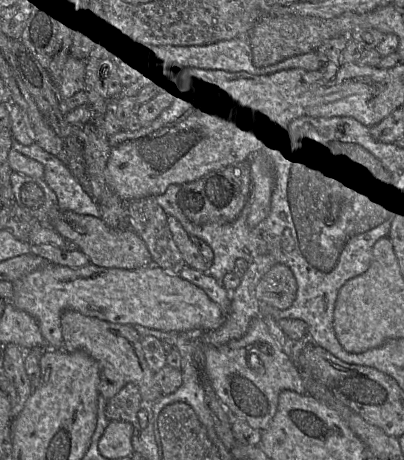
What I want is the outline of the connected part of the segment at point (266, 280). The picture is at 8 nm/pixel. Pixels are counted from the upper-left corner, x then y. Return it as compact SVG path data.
M275 264L258 282L255 295L260 304L284 310L293 304L297 288L297 281L291 269L284 264Z

